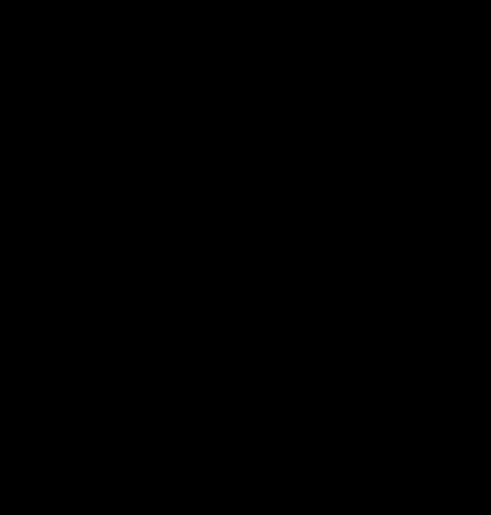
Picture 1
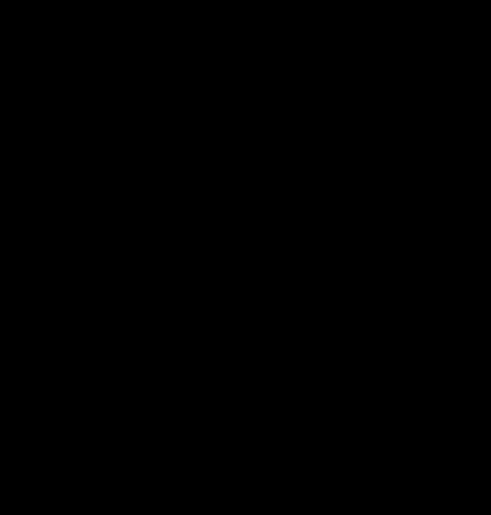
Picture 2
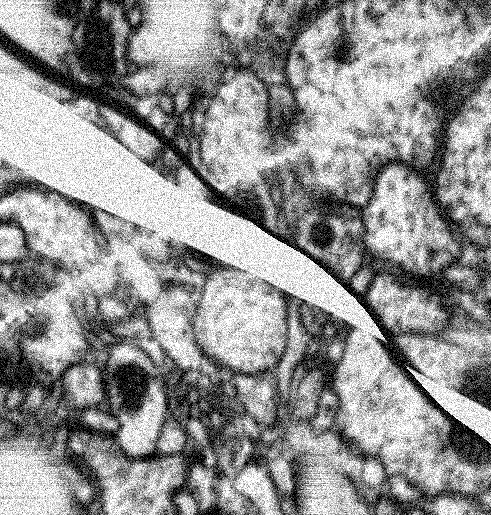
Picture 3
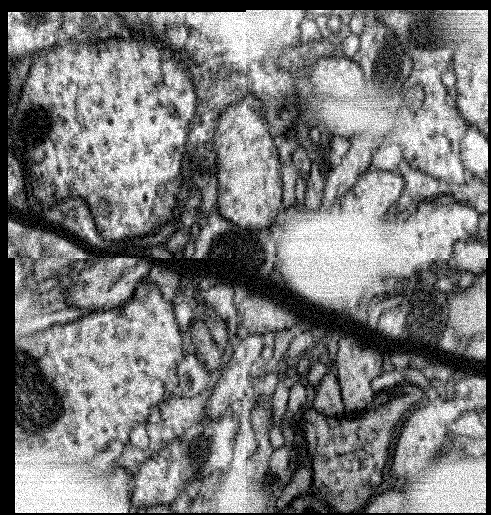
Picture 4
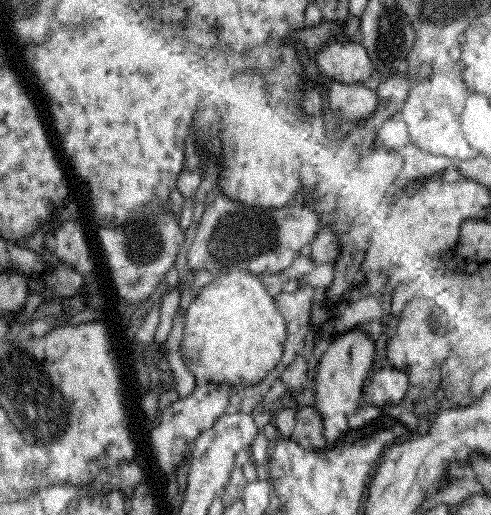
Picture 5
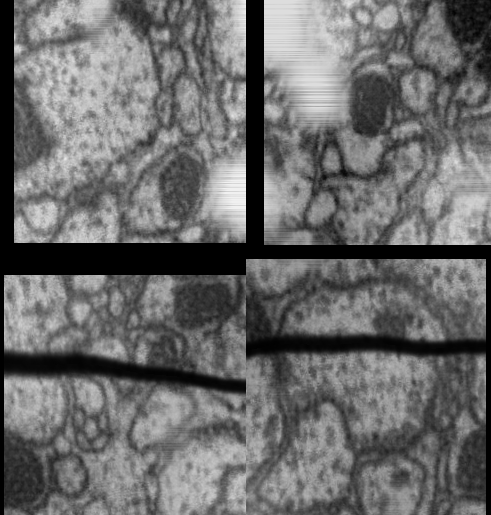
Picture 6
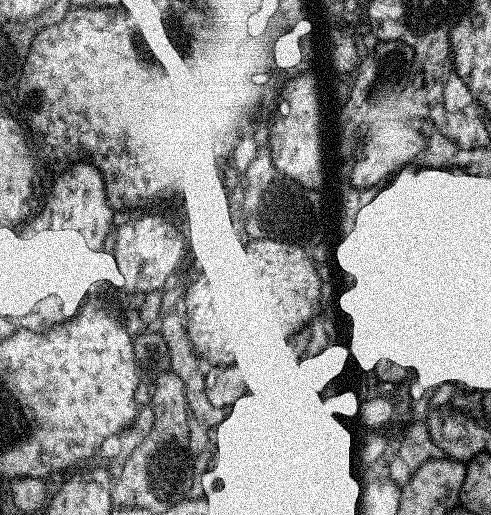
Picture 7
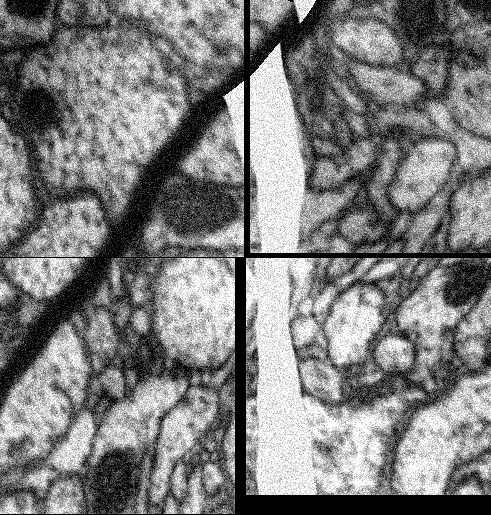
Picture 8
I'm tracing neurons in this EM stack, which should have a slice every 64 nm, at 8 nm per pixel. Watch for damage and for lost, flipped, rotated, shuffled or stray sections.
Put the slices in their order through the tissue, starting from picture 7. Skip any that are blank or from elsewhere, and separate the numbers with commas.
7, 6, 3, 4, 5, 8

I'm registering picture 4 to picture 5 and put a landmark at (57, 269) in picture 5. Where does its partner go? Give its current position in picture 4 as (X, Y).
(57, 261)

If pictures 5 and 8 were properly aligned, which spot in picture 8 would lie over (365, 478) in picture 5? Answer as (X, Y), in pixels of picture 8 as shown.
(394, 440)

